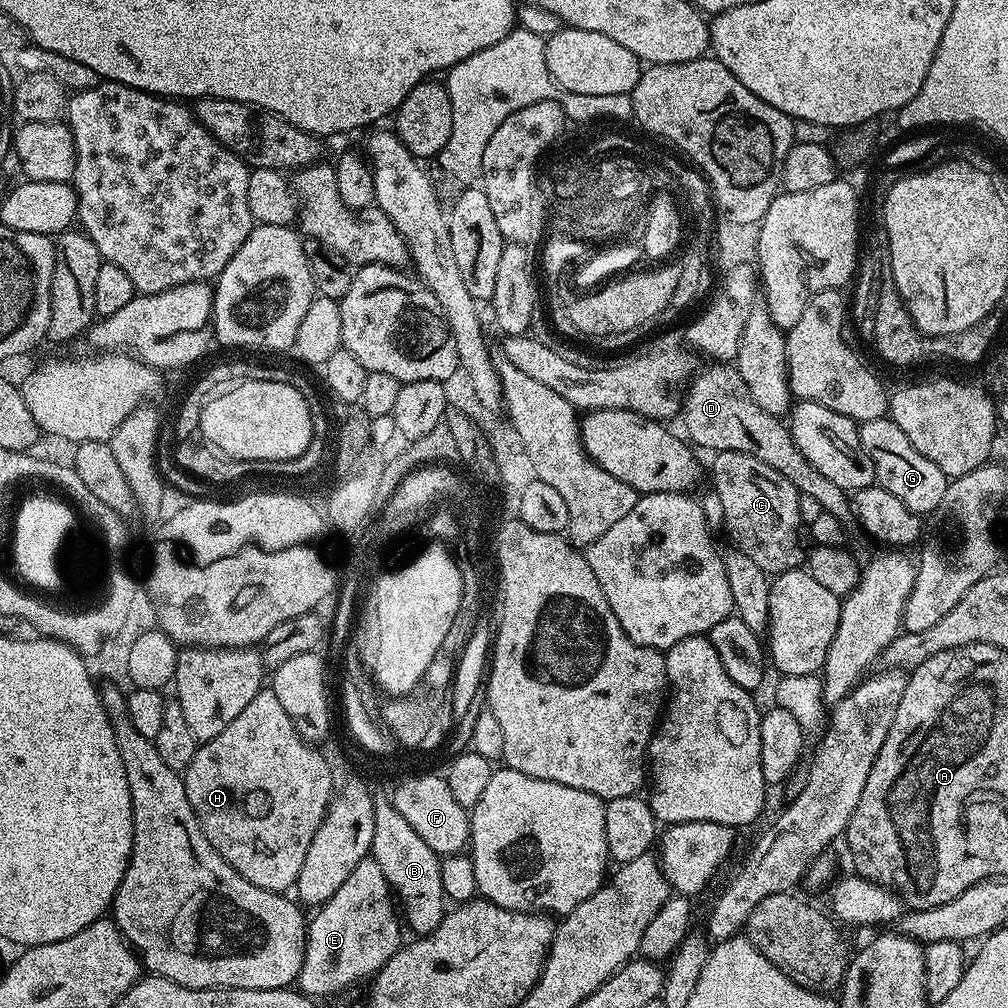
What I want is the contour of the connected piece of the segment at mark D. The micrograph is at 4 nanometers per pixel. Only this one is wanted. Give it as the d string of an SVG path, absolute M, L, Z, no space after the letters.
M716 362L708 367L712 368L701 367L693 375L682 396L682 417L684 428L688 431L687 439L697 449L712 448L713 453L750 454L758 458L758 462L766 462L766 466L778 470L782 478L790 478L800 494L811 494L813 498L818 498L818 502L822 502L822 510L834 514L845 530L851 529L851 524L855 525L857 519L849 493L834 486L830 478L814 470L814 466L802 458L802 450L794 446L787 423L779 416L766 414L766 410L762 410L762 406L750 398L746 382L742 382L742 374L738 374L735 366L728 362Z

